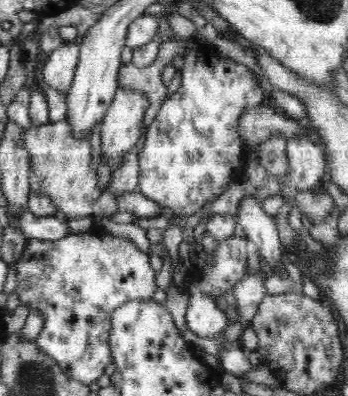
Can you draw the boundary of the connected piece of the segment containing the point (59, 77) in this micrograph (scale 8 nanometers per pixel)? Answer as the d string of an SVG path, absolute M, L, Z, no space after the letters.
M65 42L48 54L43 66L44 87L69 94L69 88L75 78L75 68L79 62L80 47L74 42Z

